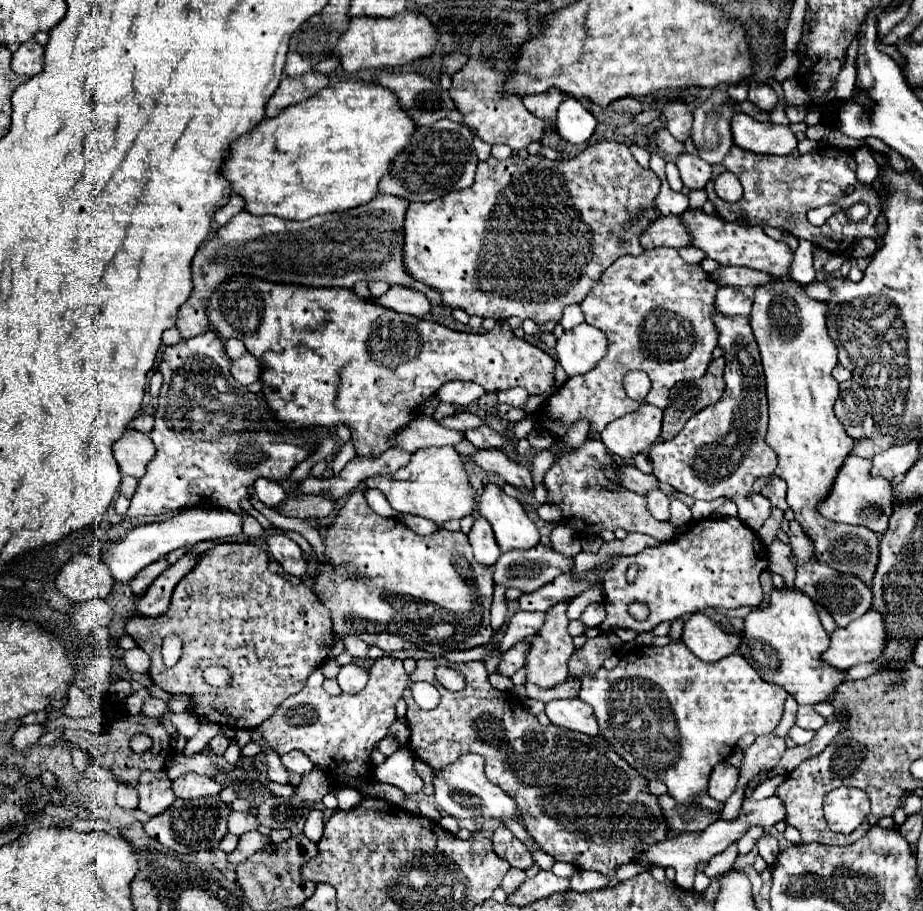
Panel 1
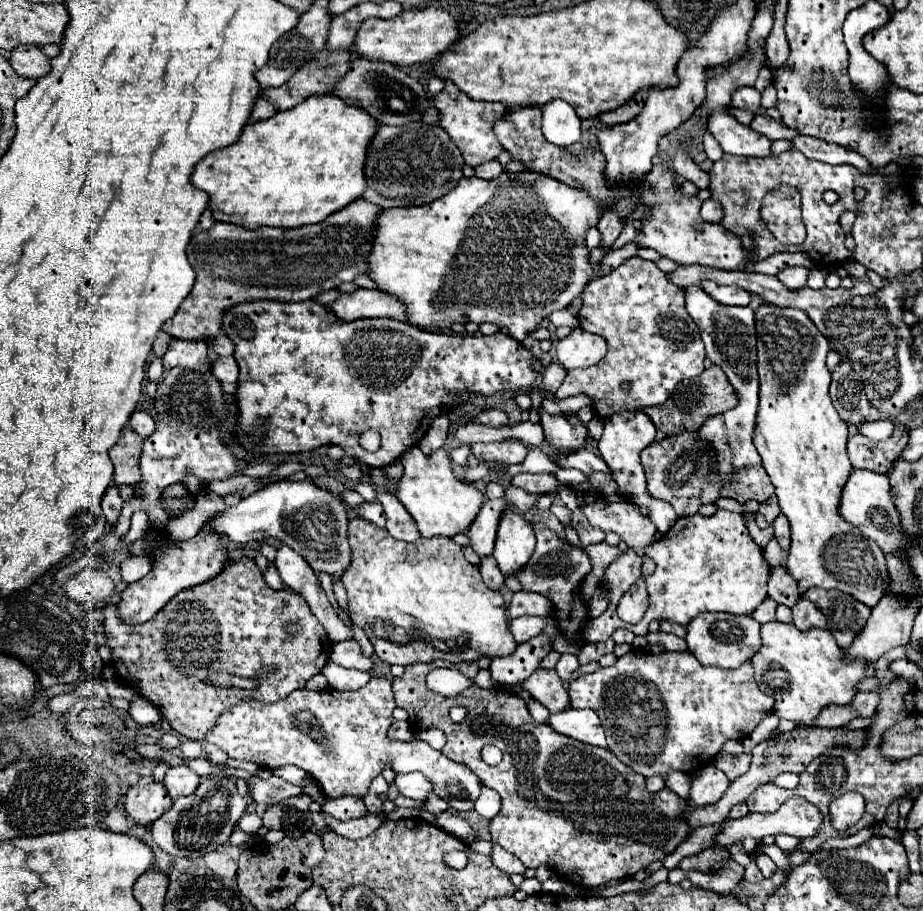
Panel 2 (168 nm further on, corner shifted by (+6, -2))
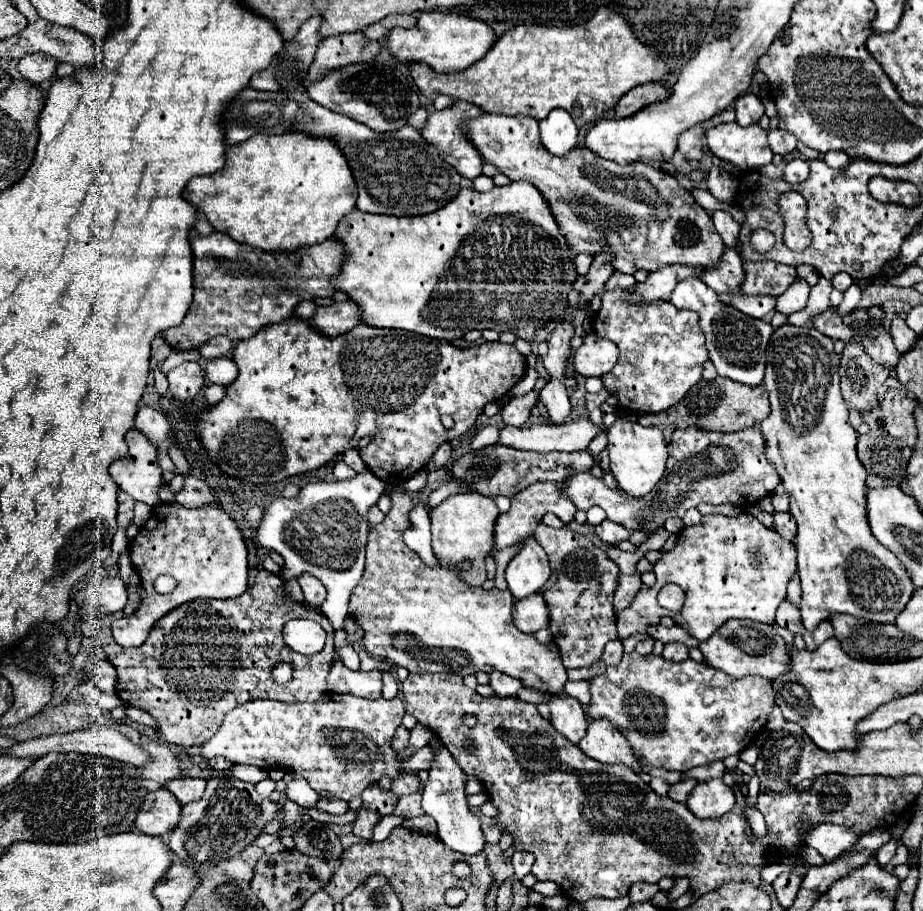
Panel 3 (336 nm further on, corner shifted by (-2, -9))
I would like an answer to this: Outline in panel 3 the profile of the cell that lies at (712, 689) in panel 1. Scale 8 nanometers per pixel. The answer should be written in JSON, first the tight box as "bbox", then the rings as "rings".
{"bbox":[590,653,774,771],"rings":[[[624,653],[618,665],[606,667],[606,673],[590,679],[590,719],[608,719],[634,745],[640,761],[666,771],[686,771],[712,761],[722,761],[728,755],[740,755],[764,729],[766,717],[774,705],[772,683],[764,677],[734,679],[710,665],[692,659],[674,663],[662,655]]]}

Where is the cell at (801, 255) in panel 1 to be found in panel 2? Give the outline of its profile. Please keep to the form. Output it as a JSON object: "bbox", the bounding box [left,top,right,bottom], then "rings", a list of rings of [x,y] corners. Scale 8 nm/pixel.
{"bbox":[778,266,808,288],"rings":[[[790,266],[790,268],[782,270],[778,274],[778,278],[788,288],[802,288],[802,286],[806,286],[806,280],[808,280],[808,268],[804,268],[804,266]]]}

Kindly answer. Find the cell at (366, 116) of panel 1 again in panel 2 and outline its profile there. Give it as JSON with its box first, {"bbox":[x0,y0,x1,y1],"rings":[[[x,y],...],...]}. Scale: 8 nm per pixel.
{"bbox":[192,94,380,228],"rings":[[[316,94],[290,110],[276,112],[268,120],[248,122],[234,144],[210,152],[196,164],[192,182],[196,188],[210,194],[210,210],[220,222],[232,222],[246,228],[298,228],[304,224],[318,224],[364,194],[364,164],[378,126],[380,122],[362,106],[346,104],[334,94]]]}

